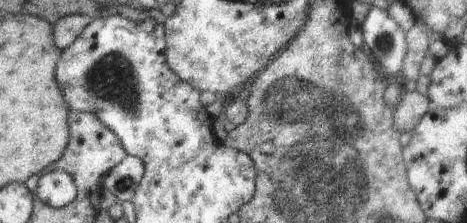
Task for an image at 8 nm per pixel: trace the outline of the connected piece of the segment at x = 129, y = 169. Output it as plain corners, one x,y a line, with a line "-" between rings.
127,154
116,167
108,172
102,183
102,189
110,191
120,202
132,201
142,176
144,163
136,156

